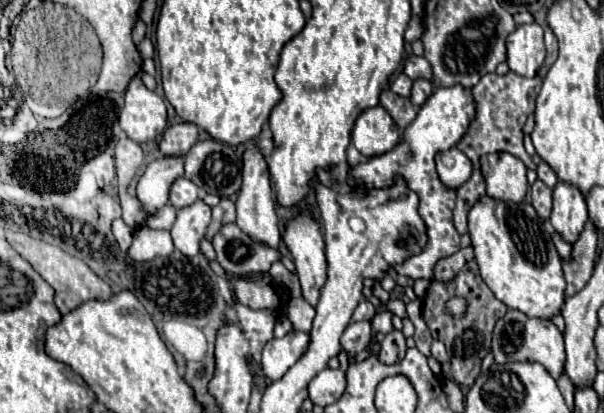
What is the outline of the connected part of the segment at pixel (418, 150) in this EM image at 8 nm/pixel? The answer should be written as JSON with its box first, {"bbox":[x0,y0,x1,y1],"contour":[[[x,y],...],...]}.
{"bbox":[350,86,474,280],"contour":[[[450,86],[450,88],[436,88],[436,92],[422,104],[418,116],[412,124],[408,124],[402,132],[402,140],[392,150],[372,156],[366,162],[360,162],[350,168],[350,176],[356,182],[356,188],[360,190],[374,190],[374,188],[390,188],[394,184],[394,178],[400,176],[406,186],[418,194],[420,198],[420,216],[426,224],[428,244],[418,256],[410,256],[410,260],[404,260],[402,264],[396,264],[390,268],[396,274],[404,274],[410,278],[426,278],[432,280],[432,268],[440,258],[452,256],[460,250],[460,236],[452,224],[452,210],[456,206],[456,190],[446,188],[442,180],[438,178],[434,156],[440,150],[448,150],[458,144],[458,140],[464,136],[464,132],[470,126],[470,120],[474,118],[474,98],[468,90],[462,86]]]}

